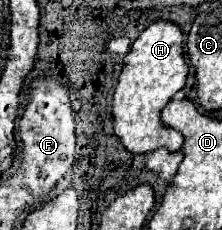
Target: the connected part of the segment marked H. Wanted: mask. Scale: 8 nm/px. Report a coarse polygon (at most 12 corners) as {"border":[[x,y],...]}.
{"border":[[158,20],[124,56],[114,132],[132,154],[182,134],[160,118],[190,72],[178,24]]}

